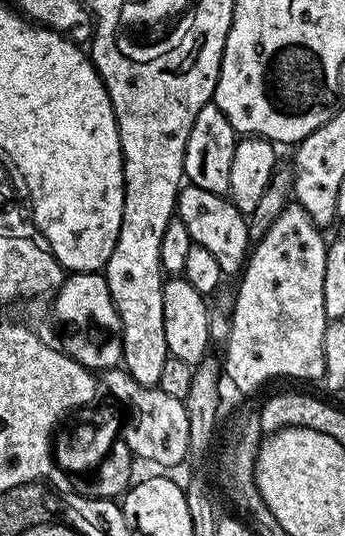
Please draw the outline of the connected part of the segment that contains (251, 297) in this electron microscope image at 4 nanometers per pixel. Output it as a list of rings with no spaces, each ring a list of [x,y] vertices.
[[[288,202],[287,206],[281,209],[281,213],[273,221],[266,233],[250,248],[245,260],[245,266],[241,271],[241,278],[238,280],[239,292],[233,295],[233,306],[231,308],[231,328],[229,337],[225,344],[227,350],[227,361],[225,359],[225,375],[239,391],[255,391],[258,387],[266,385],[270,379],[319,379],[327,371],[327,351],[323,348],[323,342],[329,339],[329,320],[325,313],[325,293],[321,293],[325,280],[325,263],[328,249],[328,240],[323,240],[324,232],[311,218],[305,209],[297,202]]]

